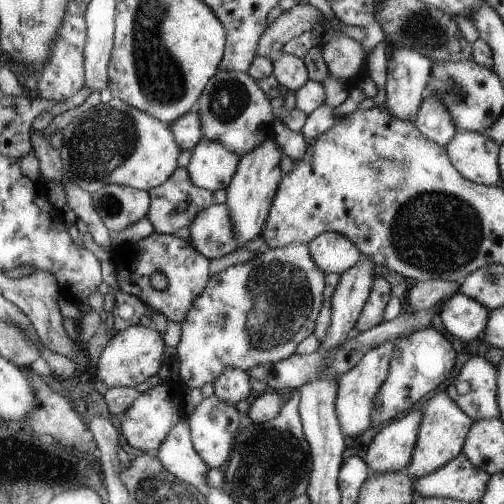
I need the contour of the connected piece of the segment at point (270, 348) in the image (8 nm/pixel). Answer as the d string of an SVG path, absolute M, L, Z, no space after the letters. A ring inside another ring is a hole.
M296 243L267 249L251 260L234 264L211 276L181 322L181 339L176 347L181 376L179 384L202 388L206 383L214 384L226 367L245 371L294 354L298 344L315 330L323 303L325 276L325 272L313 262L309 246Z

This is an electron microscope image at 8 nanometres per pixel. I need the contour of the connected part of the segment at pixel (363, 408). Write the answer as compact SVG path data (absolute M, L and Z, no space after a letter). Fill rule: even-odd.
M388 339L381 345L376 345L361 356L360 362L357 362L354 368L338 376L335 409L341 431L345 436L352 438L360 436L371 427L372 399L388 374L395 342L394 339Z

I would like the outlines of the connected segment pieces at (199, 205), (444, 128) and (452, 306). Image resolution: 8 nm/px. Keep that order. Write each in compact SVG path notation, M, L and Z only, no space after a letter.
M178 167L160 186L149 190L150 208L146 213L157 233L172 235L184 226L190 226L194 217L213 204L213 192L197 187L188 174L187 167Z
M438 93L428 95L419 106L414 125L441 147L457 133L455 122Z
M460 291L445 299L439 312L445 331L466 342L482 337L489 314L489 308Z

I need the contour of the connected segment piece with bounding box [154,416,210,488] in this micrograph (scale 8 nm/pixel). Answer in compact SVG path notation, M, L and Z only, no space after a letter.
M184 416L172 427L154 454L160 459L164 468L182 483L198 488L207 485L210 468L196 452L189 422L185 422L185 419Z

